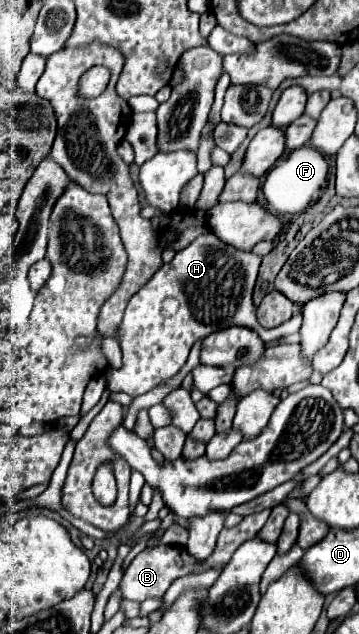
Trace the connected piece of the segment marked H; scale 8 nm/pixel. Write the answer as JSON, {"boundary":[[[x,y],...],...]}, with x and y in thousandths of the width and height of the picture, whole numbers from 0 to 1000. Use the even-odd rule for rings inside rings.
{"boundary":[[[588,366],[549,372],[521,391],[499,394],[471,416],[448,416],[448,423],[426,432],[426,438],[359,473],[359,483],[348,486],[348,498],[320,521],[320,533],[343,552],[343,577],[304,593],[309,618],[354,618],[370,628],[387,621],[421,618],[448,603],[499,590],[499,584],[521,571],[526,552],[543,536],[571,533],[588,524],[604,524],[604,521],[621,521],[621,517],[655,514],[655,511],[716,521],[721,530],[733,530],[733,536],[744,543],[783,530],[827,525],[841,511],[838,495],[819,495],[808,505],[760,519],[721,514],[721,508],[710,502],[710,483],[699,476],[721,416],[727,416],[721,404],[710,404],[699,397],[671,397],[638,385],[621,385]],[[493,479],[499,479],[499,489],[487,495],[476,495],[476,486],[493,486]]]}

